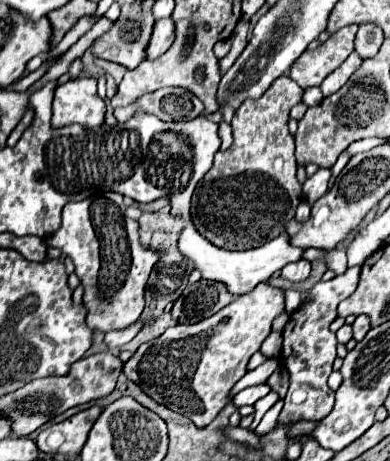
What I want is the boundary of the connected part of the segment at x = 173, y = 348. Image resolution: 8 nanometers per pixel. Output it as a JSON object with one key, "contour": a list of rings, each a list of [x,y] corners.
{"contour":[[[260,283],[248,295],[234,299],[216,315],[194,325],[174,325],[158,339],[140,345],[124,363],[122,371],[154,401],[186,415],[198,429],[204,429],[230,403],[230,389],[246,375],[250,357],[270,335],[270,325],[282,311],[282,291]]]}

